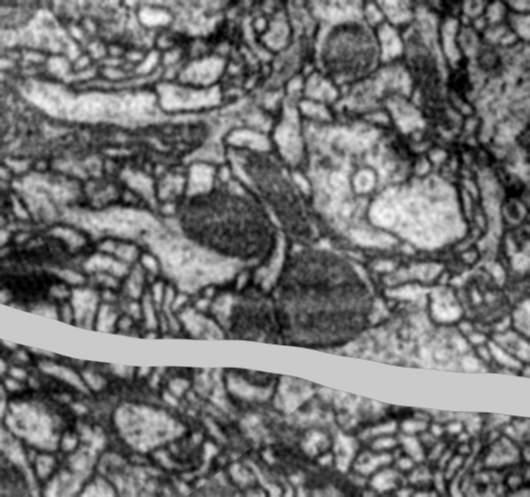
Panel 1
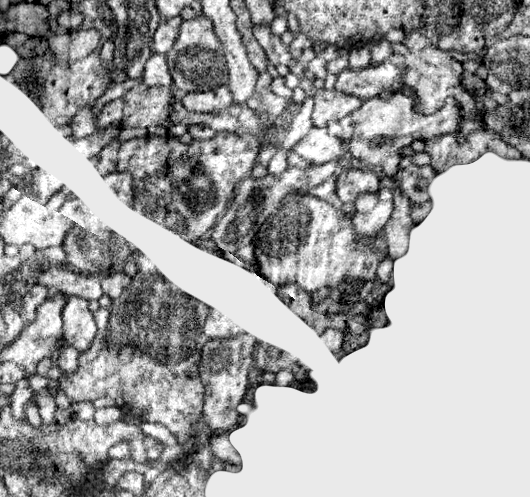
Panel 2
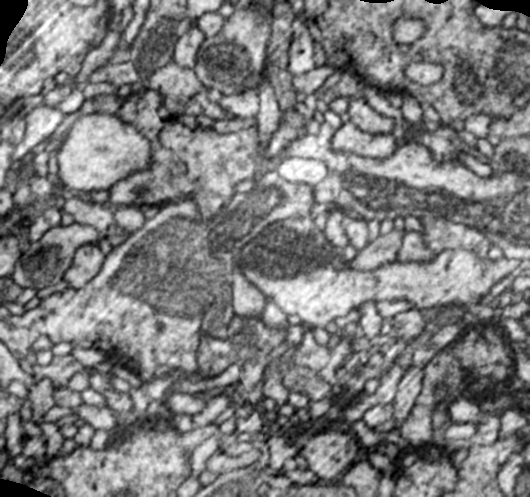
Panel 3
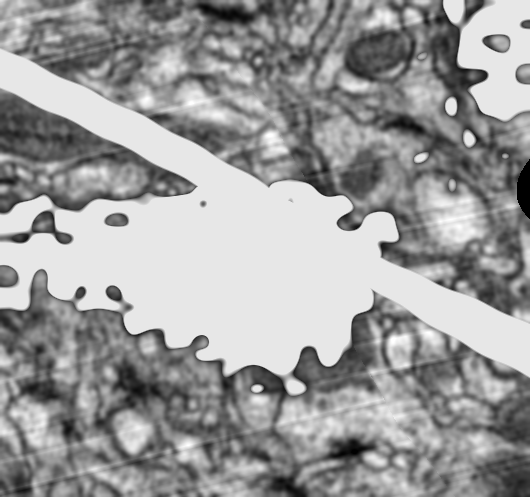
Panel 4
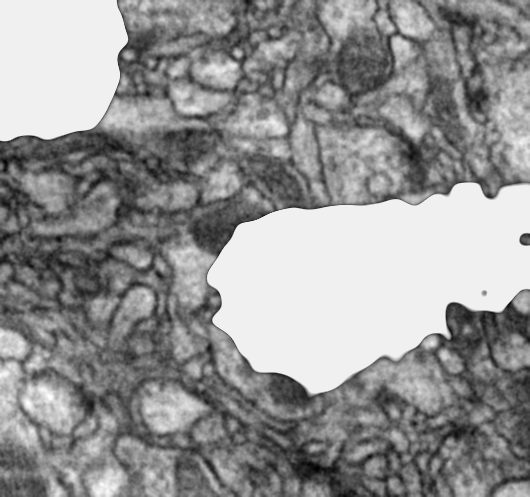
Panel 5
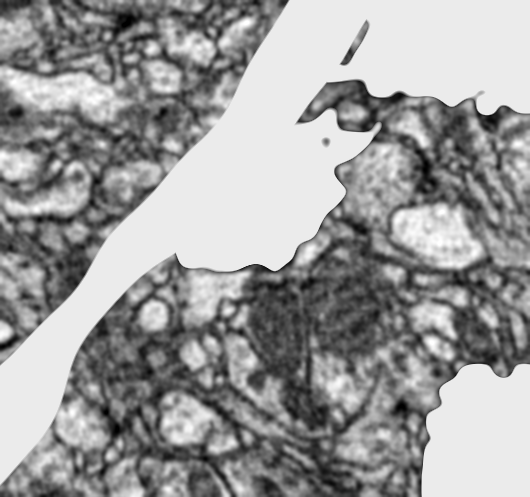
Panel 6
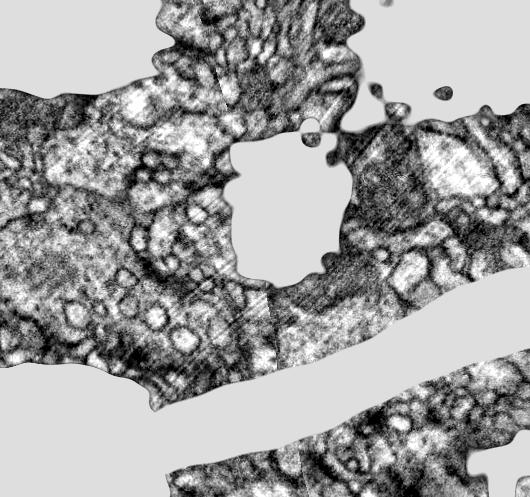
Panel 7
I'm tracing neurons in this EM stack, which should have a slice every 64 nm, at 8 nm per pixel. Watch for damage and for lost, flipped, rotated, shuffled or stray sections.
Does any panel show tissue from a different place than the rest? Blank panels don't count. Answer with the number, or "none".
none

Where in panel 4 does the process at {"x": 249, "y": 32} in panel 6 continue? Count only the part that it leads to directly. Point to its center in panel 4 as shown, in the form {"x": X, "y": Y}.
{"x": 318, "y": 4}

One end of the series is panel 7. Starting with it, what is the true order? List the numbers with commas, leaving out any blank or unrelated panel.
7, 2, 4, 3, 1, 5, 6

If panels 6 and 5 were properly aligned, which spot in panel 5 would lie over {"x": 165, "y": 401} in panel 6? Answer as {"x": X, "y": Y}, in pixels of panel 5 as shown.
{"x": 149, "y": 387}

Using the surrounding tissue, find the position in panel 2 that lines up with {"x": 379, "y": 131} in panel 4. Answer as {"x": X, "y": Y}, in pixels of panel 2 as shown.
{"x": 185, "y": 146}

